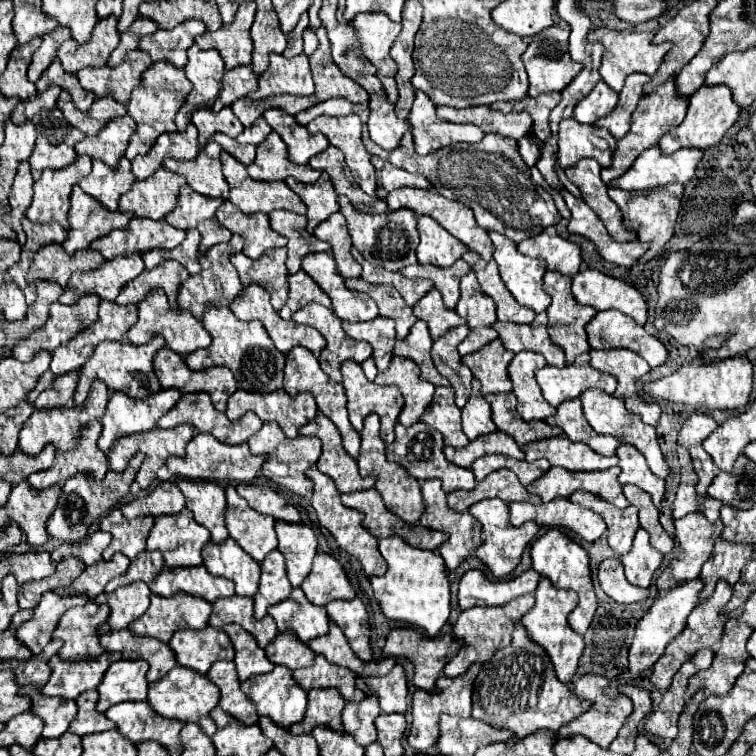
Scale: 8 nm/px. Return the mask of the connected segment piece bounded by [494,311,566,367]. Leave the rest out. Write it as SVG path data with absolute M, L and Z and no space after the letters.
M544 311L544 313L538 313L536 319L528 325L496 321L494 329L498 331L498 337L506 349L510 349L514 353L532 349L536 353L542 353L550 365L564 367L566 365L564 351L560 351L560 347L554 347L554 343L550 341L550 337L546 333L546 325L548 325L548 317Z

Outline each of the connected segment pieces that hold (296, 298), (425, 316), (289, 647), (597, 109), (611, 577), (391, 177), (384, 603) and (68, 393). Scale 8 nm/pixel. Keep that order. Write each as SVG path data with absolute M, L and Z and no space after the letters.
M302 269L294 275L288 275L288 287L290 287L288 299L286 299L284 307L278 311L282 319L290 319L292 313L298 311L300 307L304 307L306 303L320 303L320 305L332 309L328 295Z
M430 289L416 305L414 305L414 315L422 321L428 323L432 339L442 337L448 329L464 325L466 319L462 319L456 311L448 309L442 303L442 295L436 289Z
M280 631L264 651L272 663L286 665L290 669L310 667L316 657L316 653L306 643L300 643L300 639L292 635L292 631Z
M598 81L596 87L576 105L574 117L580 123L592 125L596 119L608 115L618 103L618 93L612 91L604 81Z
M604 559L600 563L598 579L606 595L610 595L616 603L638 603L648 597L648 589L628 583L620 559Z
M372 157L372 165L376 167L376 173L378 173L378 195L380 197L386 197L392 189L400 189L400 187L432 189L432 183L424 175L408 173L380 157Z
M396 535L380 539L380 553L388 563L388 571L382 577L372 577L370 583L382 613L394 621L406 621L426 635L436 635L450 617L450 581L440 555L416 549Z
M70 371L64 375L54 375L54 381L48 391L42 391L34 403L34 407L62 407L72 401L78 371Z

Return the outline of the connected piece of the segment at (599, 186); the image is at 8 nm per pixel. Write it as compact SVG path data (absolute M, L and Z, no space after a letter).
M582 159L566 169L566 177L584 193L584 201L600 215L608 233L616 241L636 239L636 231L628 231L620 219L620 209L608 197L608 185L600 179L600 163L596 159Z

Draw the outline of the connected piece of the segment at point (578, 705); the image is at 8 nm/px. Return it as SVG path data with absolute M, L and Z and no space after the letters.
M516 623L512 633L512 643L482 665L472 693L472 717L486 721L498 729L514 731L514 739L524 739L538 729L558 731L564 723L586 713L590 701L578 699L570 685L560 683L554 675L552 661L548 653L532 643L532 637L520 623Z

